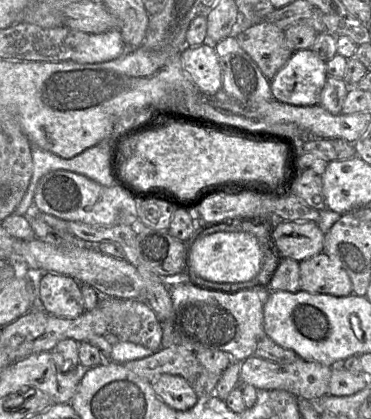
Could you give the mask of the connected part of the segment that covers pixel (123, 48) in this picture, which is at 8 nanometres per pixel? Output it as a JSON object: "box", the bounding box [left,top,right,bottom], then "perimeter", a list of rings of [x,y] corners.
{"box":[71,29,128,64],"perimeter":[[[119,29],[89,36],[86,43],[79,45],[71,61],[79,64],[98,64],[112,61],[125,55],[128,48]]]}

